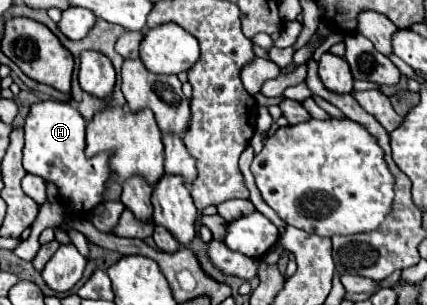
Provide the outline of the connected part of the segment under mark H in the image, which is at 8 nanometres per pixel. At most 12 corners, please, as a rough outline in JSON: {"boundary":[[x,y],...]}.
{"boundary":[[33,103],[23,167],[53,181],[77,213],[101,203],[105,155],[85,157],[85,119]]}

